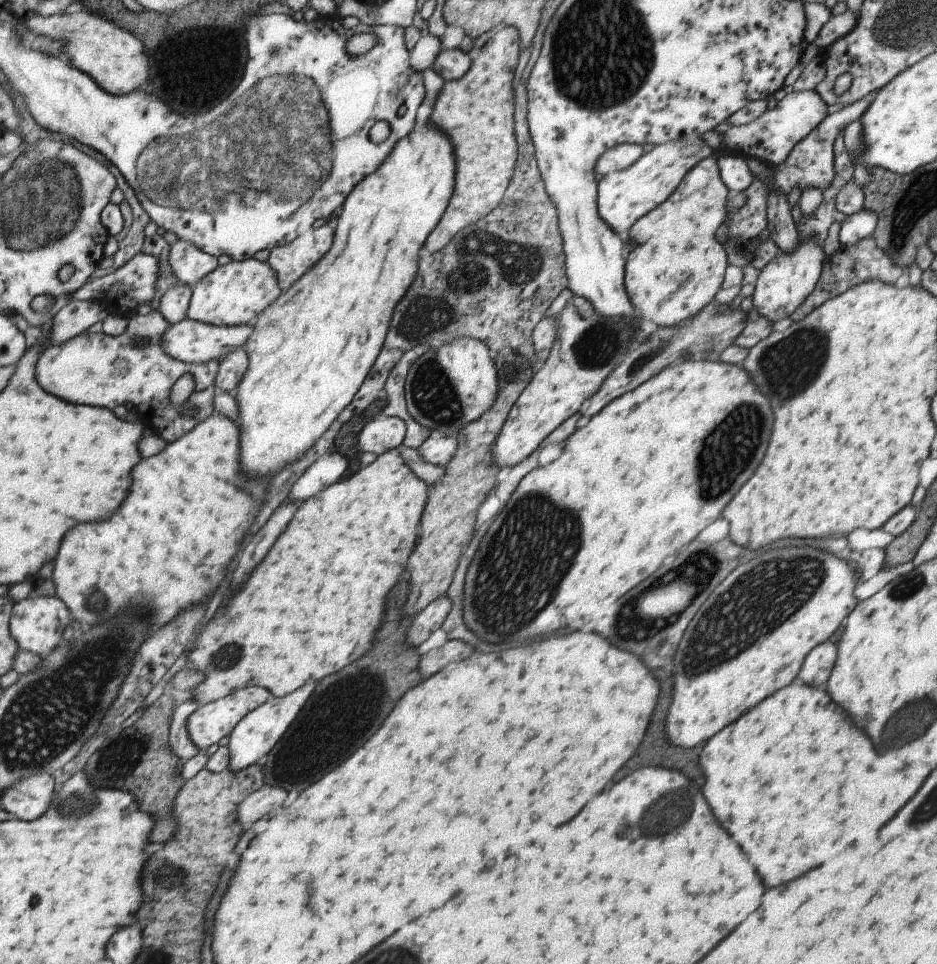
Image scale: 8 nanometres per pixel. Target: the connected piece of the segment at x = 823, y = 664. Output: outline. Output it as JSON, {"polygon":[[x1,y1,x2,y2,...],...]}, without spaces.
{"polygon":[[829,641,823,642,806,656,798,677,804,684,818,688,828,682,836,664,836,658,838,658,837,645]]}

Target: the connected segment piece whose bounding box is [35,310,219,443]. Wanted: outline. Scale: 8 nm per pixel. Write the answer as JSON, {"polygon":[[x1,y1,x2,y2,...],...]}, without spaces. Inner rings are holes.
{"polygon":[[160,310,152,311,146,315,133,315,129,319,126,330,118,335,111,336,105,333,83,332,74,336,72,340,64,342,60,346,49,344,44,348,43,353,39,356,35,368,35,377,38,384,54,396,74,402,74,404,88,404,88,406,102,406,108,410,114,410,121,404,132,404,138,414,146,416,149,414,153,419,152,429,155,433,162,436,168,443,178,440,180,436,192,432,200,422,210,418,214,414,214,396,216,396,216,375,218,374,218,359,208,360,208,362,186,364,180,360,170,358,162,348,162,336,170,328,169,322,162,316],[140,340,148,340,148,344,140,344],[184,374,191,374,195,380,194,392,190,401,196,410,194,416,184,416,172,402,170,402,170,392,176,380]]}

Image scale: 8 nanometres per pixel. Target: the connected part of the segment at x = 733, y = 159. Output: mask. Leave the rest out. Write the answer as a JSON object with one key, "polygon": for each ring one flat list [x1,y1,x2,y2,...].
{"polygon":[[726,153,719,154,717,162,722,182,726,184,730,192,736,194,750,188,754,176,745,159]]}

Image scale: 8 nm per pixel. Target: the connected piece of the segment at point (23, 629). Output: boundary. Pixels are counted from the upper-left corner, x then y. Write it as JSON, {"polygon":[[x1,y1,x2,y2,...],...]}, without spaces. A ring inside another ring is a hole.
{"polygon":[[58,596,27,597,14,603,9,620,9,630,10,636,18,642,20,649,41,655,52,652,63,641,62,634,71,623,70,610]]}

